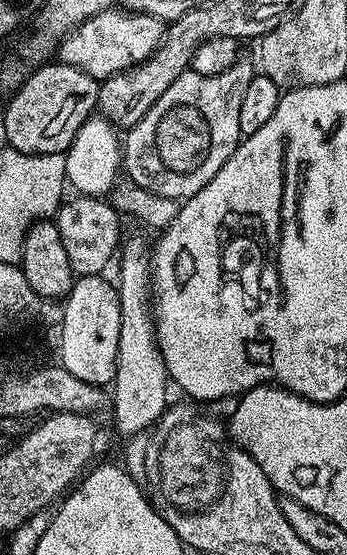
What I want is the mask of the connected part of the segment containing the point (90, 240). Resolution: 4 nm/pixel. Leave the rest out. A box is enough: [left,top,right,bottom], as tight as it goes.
[54,196,121,276]

